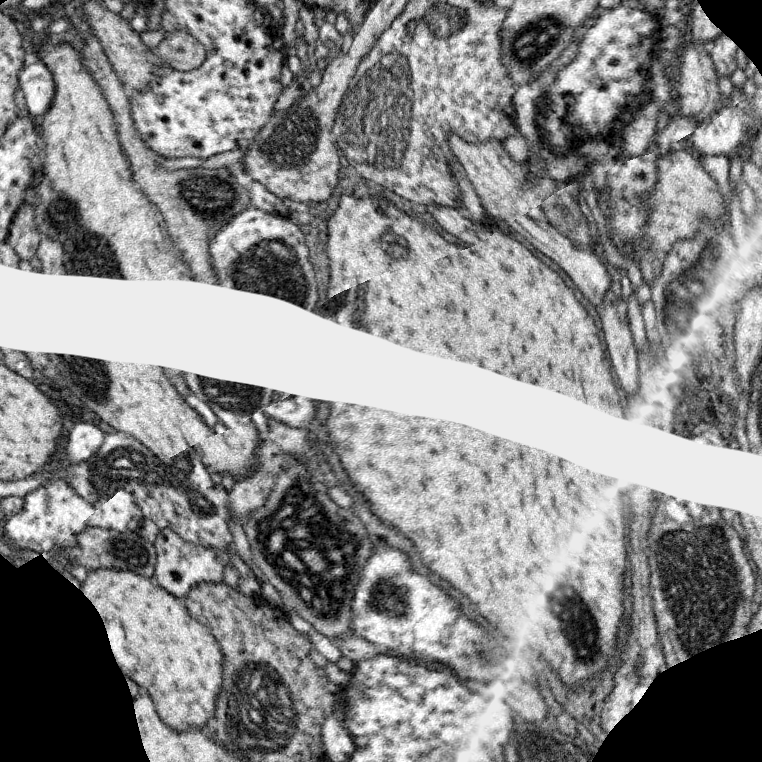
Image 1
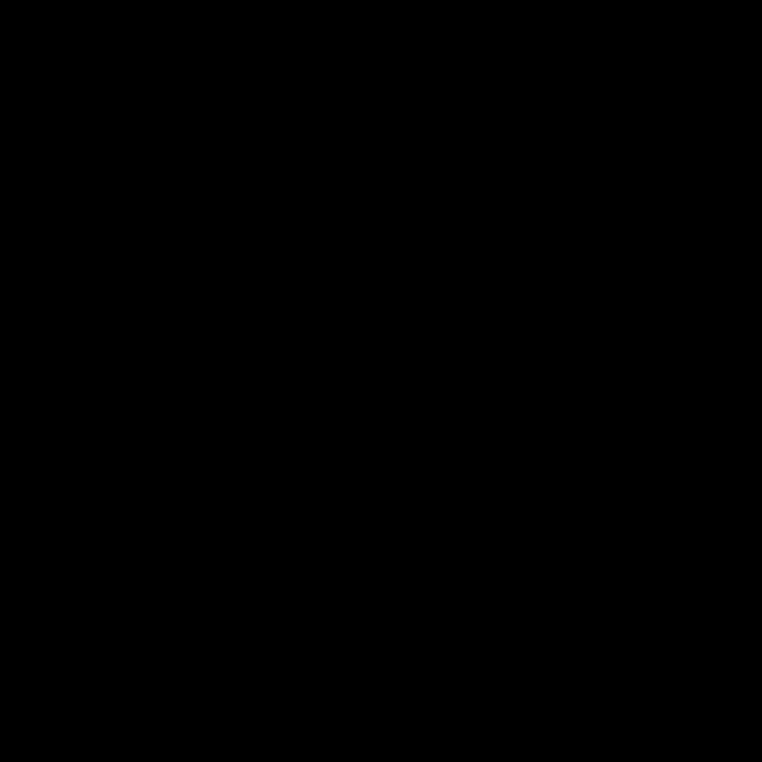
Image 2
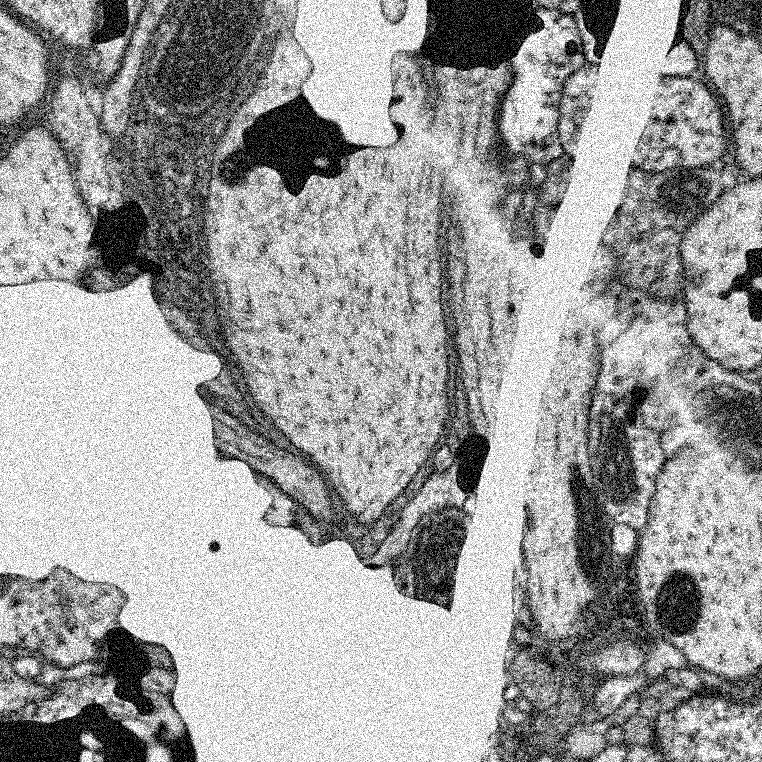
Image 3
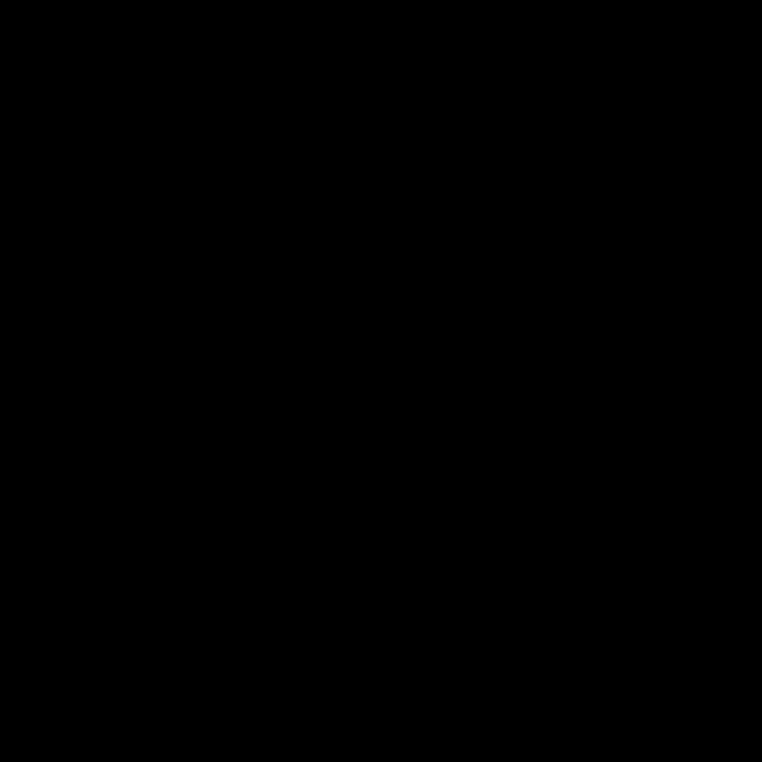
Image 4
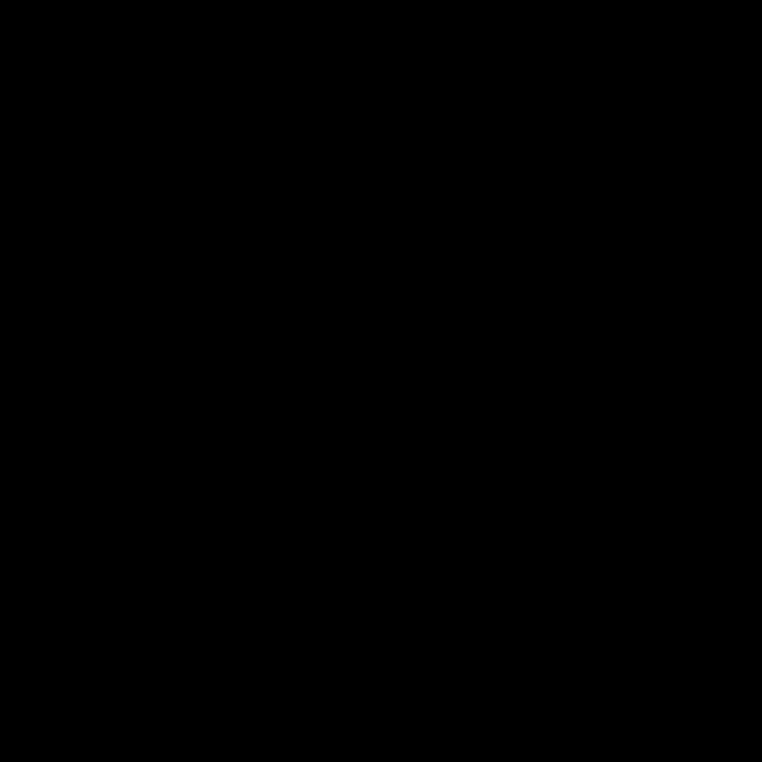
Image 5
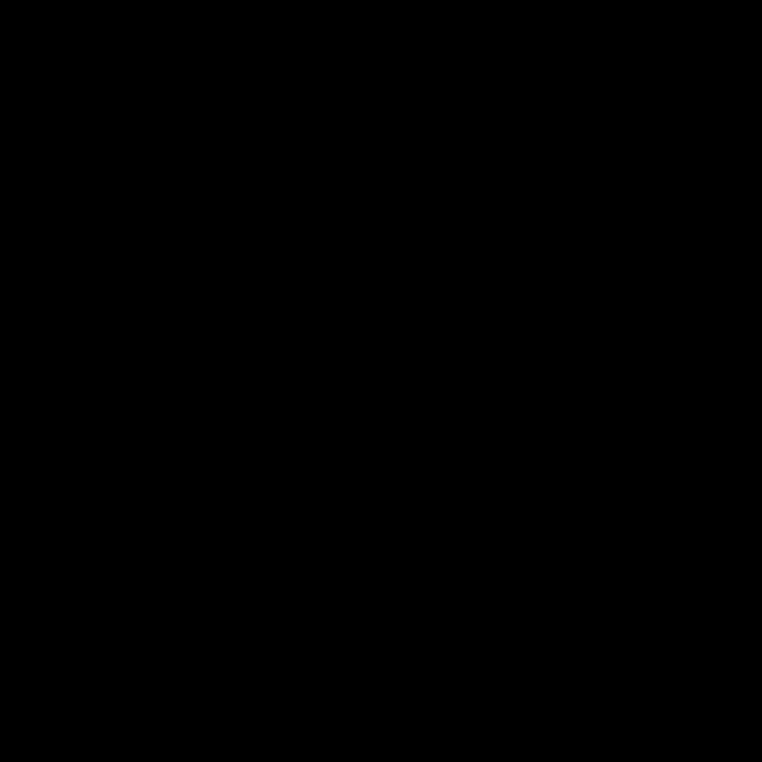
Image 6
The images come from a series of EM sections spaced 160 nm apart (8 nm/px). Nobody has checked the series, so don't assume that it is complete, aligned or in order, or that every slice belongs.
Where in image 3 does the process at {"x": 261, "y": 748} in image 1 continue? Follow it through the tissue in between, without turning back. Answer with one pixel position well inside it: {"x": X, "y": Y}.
{"x": 647, "y": 212}

